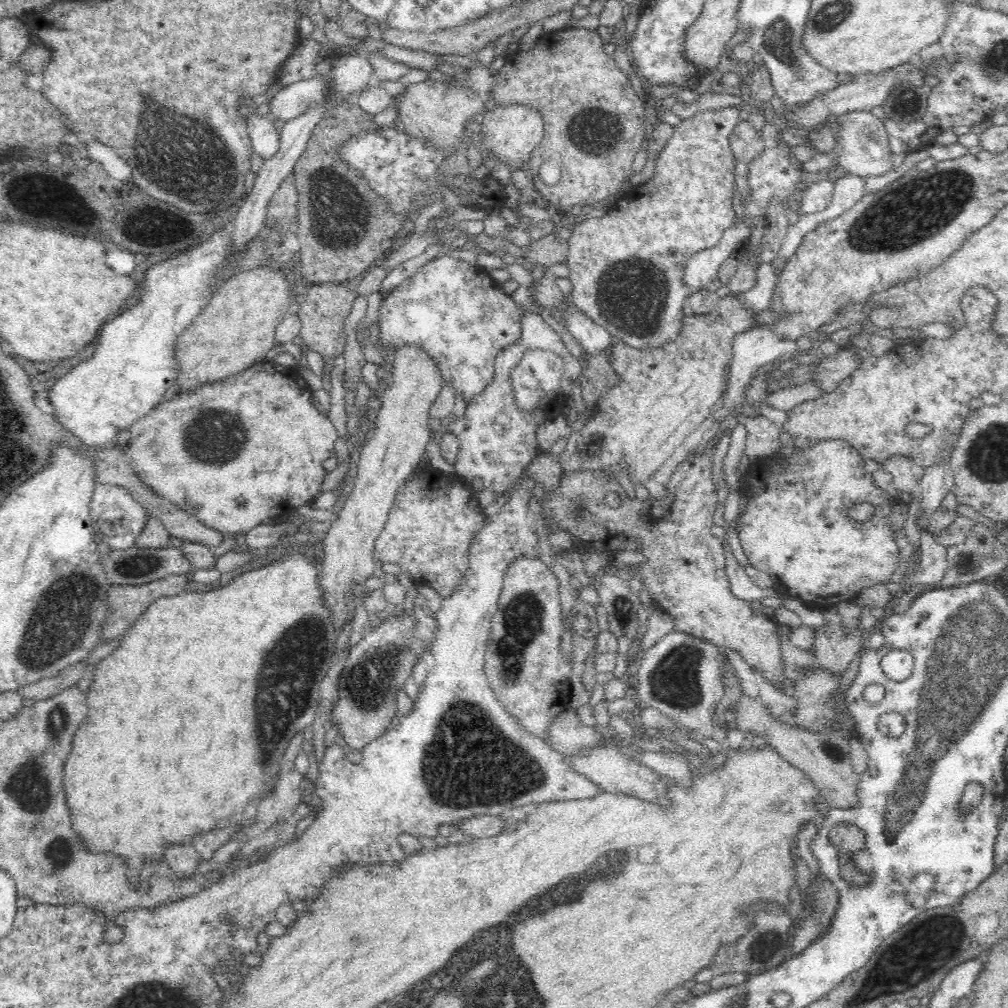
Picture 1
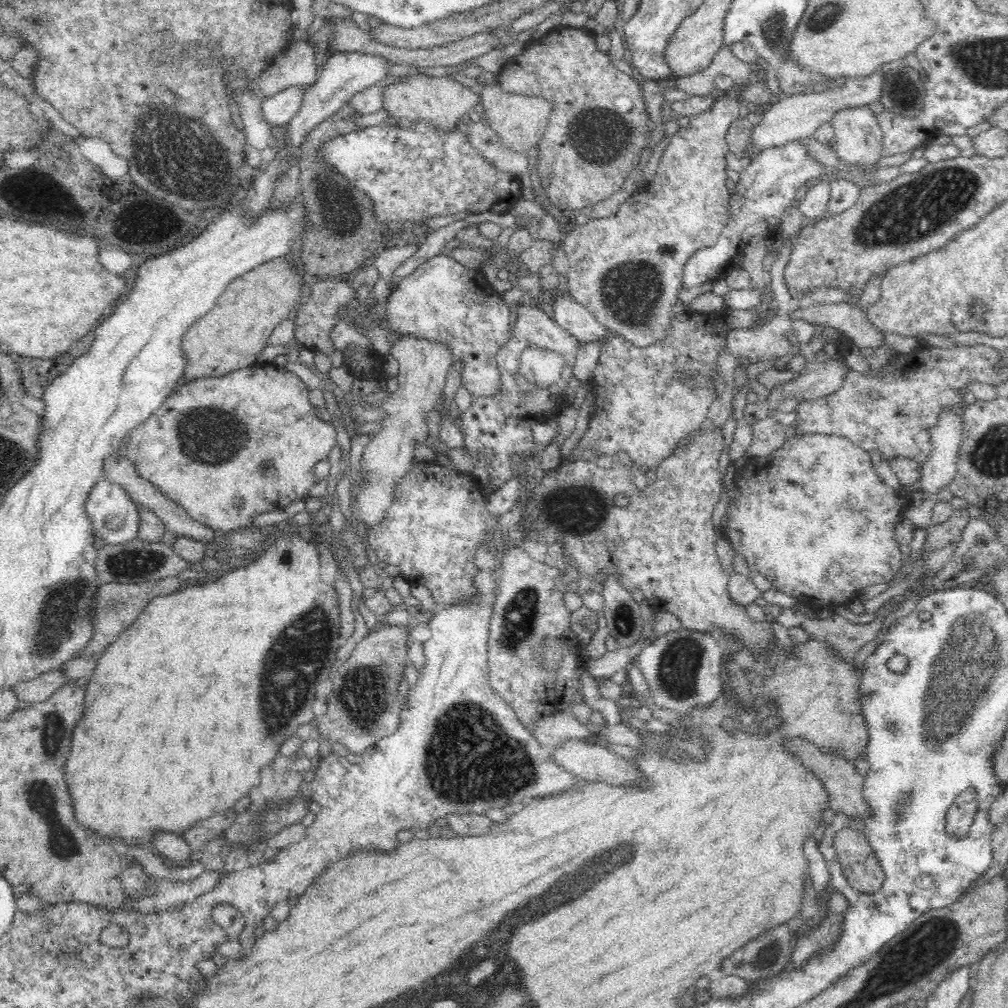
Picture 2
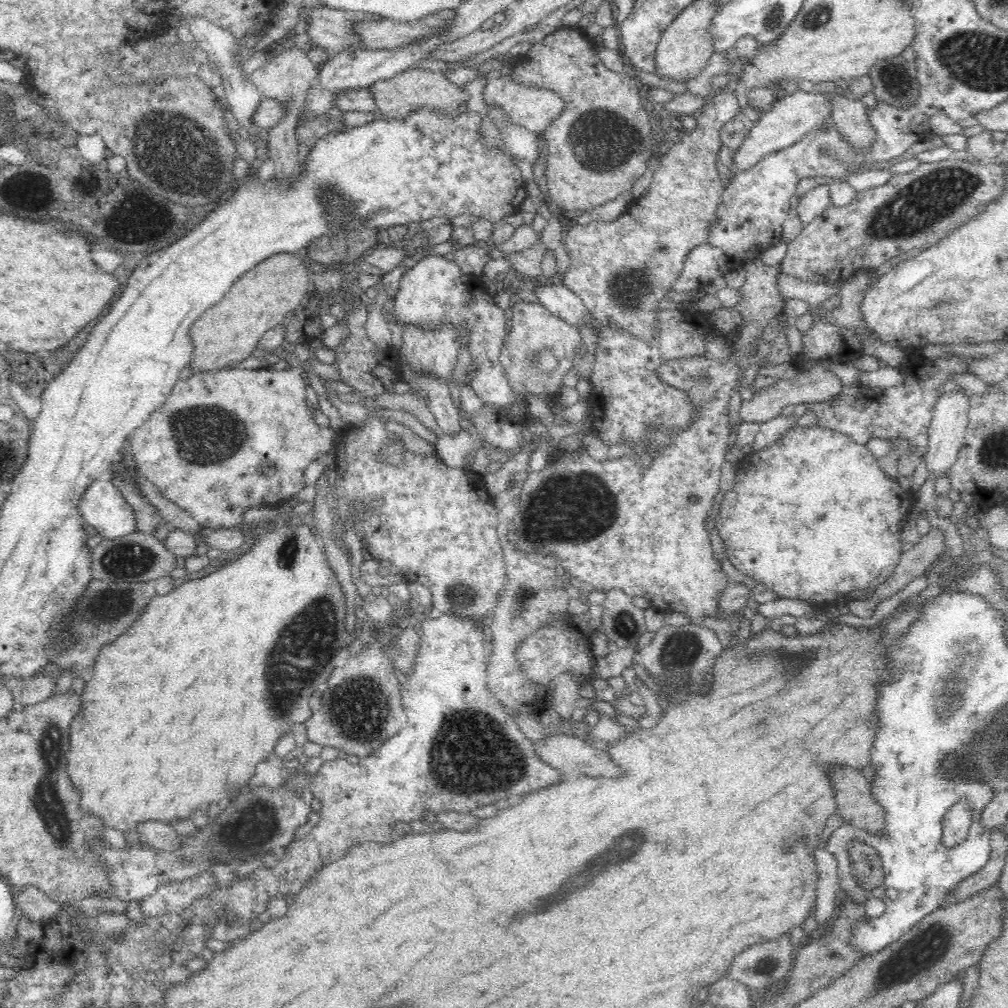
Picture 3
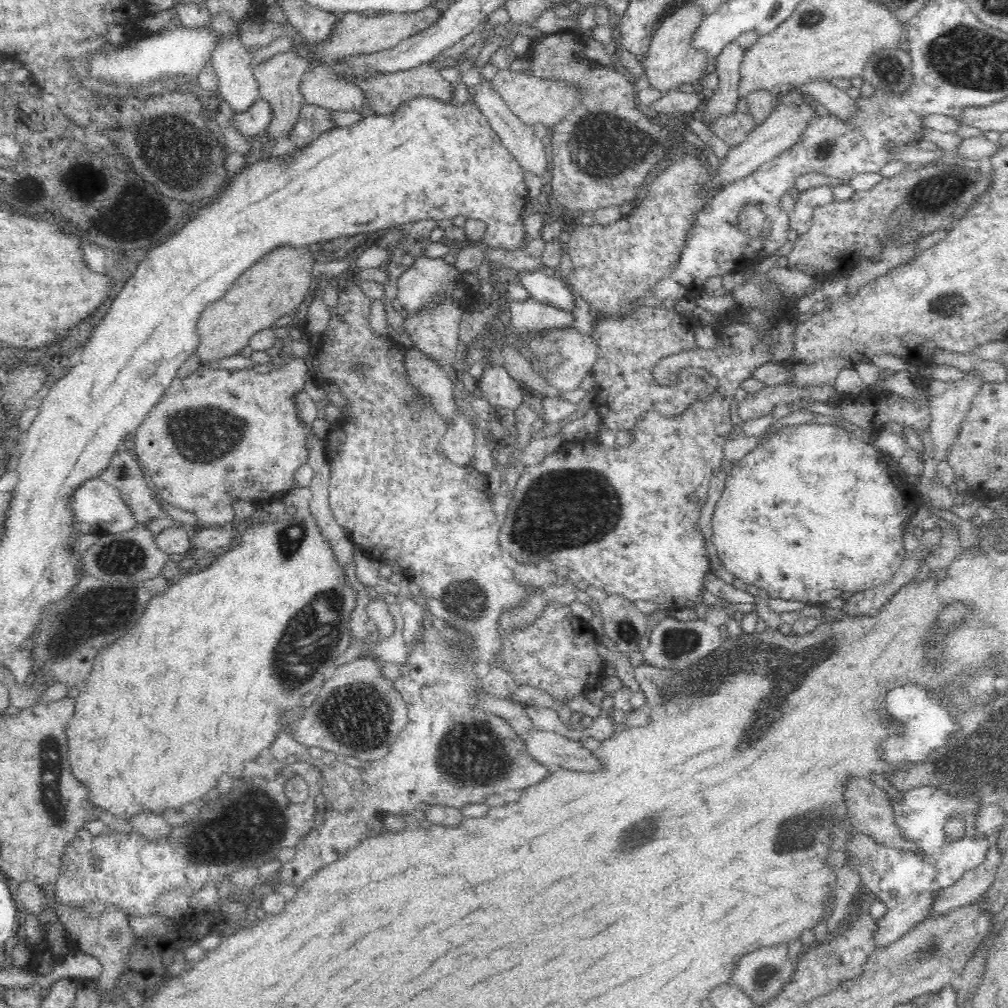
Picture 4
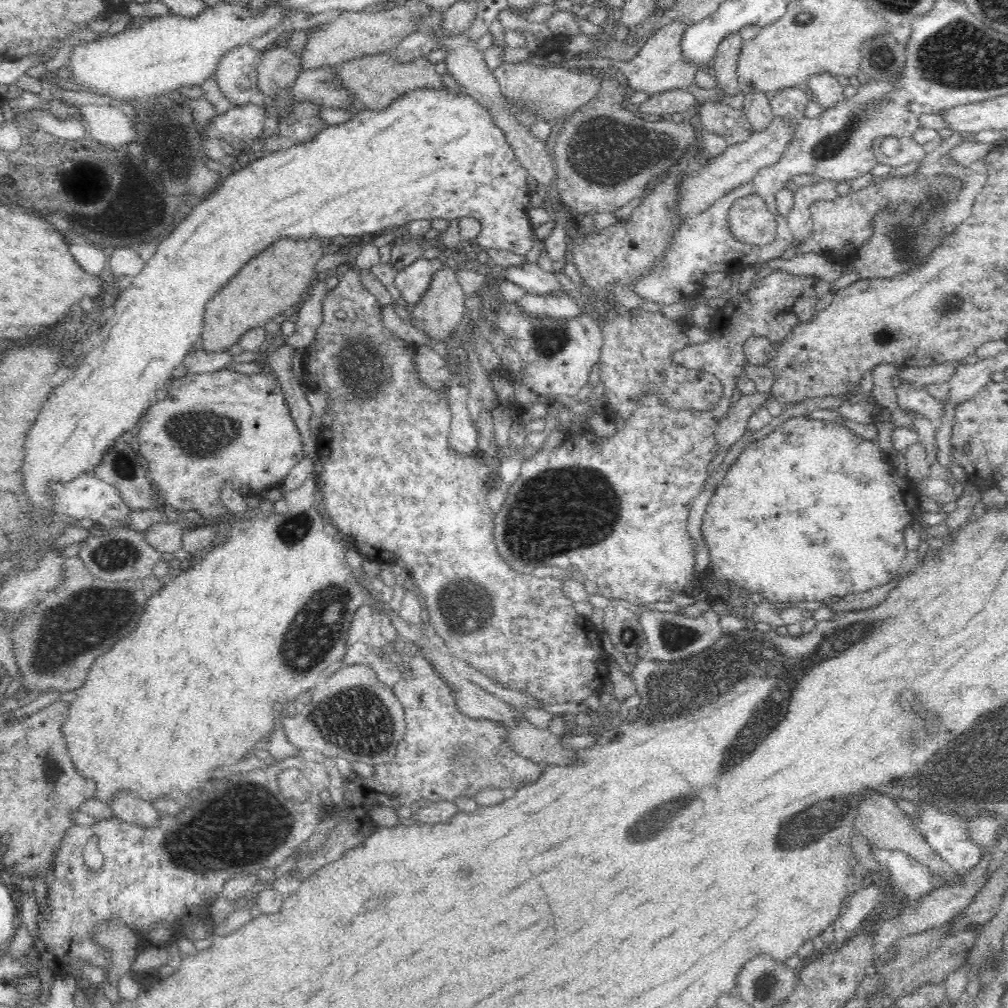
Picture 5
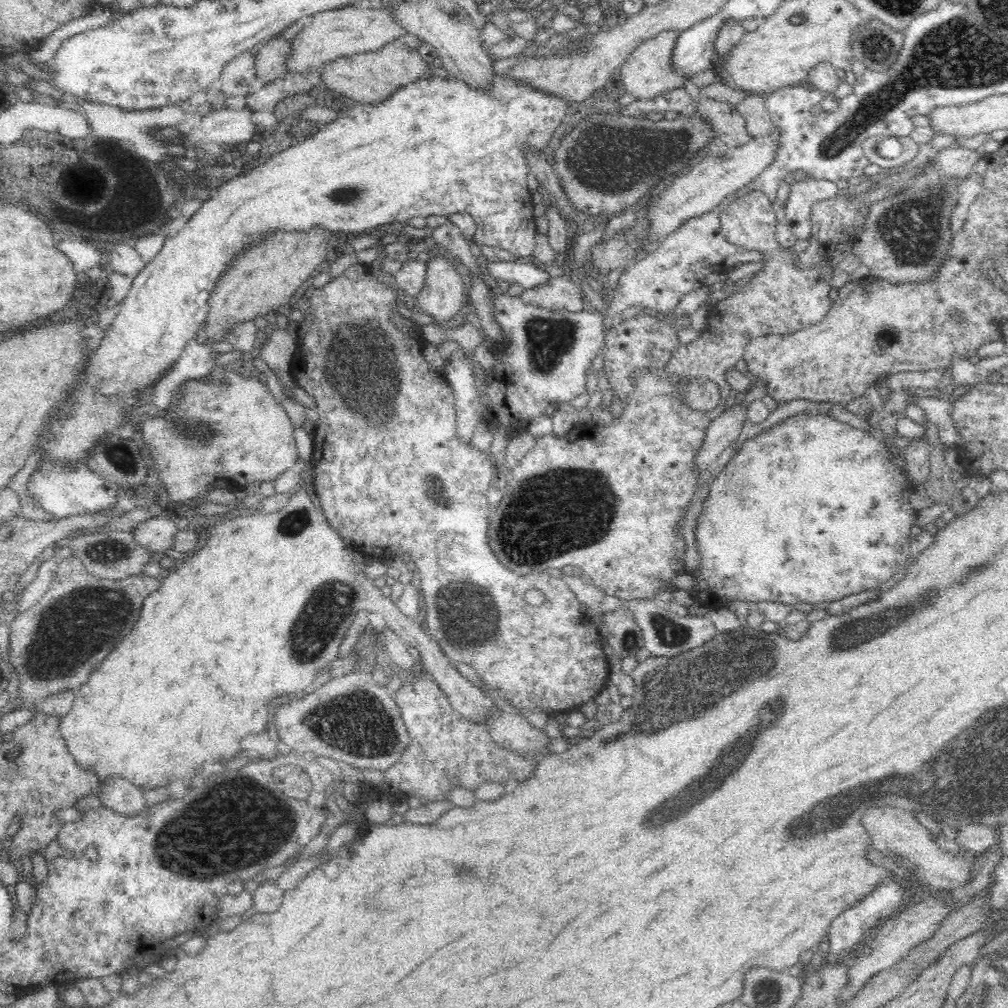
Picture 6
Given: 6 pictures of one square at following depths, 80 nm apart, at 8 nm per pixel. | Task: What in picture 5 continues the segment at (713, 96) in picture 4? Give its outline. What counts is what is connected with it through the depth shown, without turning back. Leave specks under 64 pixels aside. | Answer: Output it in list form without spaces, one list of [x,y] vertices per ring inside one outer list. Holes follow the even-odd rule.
[[[739,32],[735,33],[728,34],[728,38],[720,42],[714,58],[715,86],[720,95],[733,95],[740,91],[736,67],[744,41]]]

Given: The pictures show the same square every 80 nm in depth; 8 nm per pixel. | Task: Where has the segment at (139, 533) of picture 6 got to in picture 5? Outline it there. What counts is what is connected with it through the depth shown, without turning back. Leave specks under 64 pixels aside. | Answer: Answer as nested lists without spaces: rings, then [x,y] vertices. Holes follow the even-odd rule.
[[[156,522],[145,532],[146,542],[152,548],[171,556],[182,549],[185,531],[186,526],[181,523]]]

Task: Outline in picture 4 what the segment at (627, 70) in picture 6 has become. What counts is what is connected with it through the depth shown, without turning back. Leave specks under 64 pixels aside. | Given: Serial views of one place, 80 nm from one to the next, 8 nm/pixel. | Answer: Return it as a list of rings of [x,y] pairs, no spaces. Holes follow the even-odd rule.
[[[685,2],[682,7],[674,10],[672,14],[668,14],[657,26],[654,36],[652,36],[652,42],[648,46],[646,58],[641,60],[644,74],[651,88],[669,92],[684,84],[694,83],[705,74],[705,66],[709,56],[704,51],[698,51],[692,45],[696,27],[704,17],[701,8],[695,2]]]

